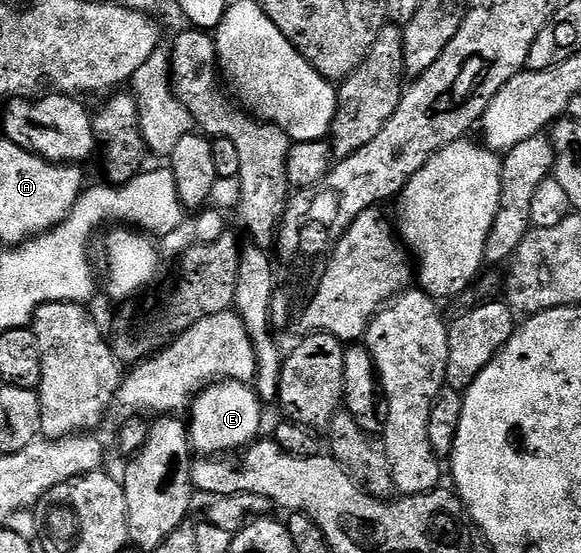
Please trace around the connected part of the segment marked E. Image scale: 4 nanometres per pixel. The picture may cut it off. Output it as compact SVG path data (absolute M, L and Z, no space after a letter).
M220 379L206 386L189 406L192 450L199 455L222 455L246 449L262 434L259 432L263 429L263 409L264 402L250 384Z

